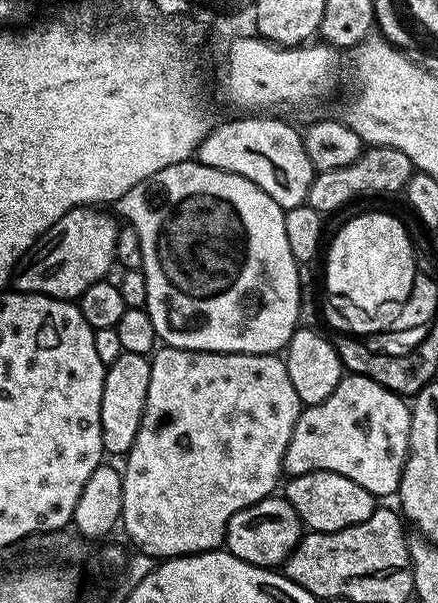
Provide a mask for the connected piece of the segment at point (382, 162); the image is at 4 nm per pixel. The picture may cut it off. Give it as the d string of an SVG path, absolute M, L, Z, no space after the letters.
M367 146L359 159L352 165L344 165L344 169L328 169L315 174L312 185L308 189L305 206L323 213L338 211L349 205L353 199L361 195L394 195L405 192L408 181L416 173L416 168L400 149L391 147Z

